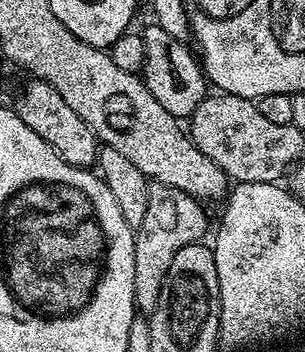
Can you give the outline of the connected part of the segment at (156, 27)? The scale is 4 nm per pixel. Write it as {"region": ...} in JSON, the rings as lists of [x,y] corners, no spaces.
{"region":[[[149,22],[142,28],[142,37],[146,50],[142,79],[146,90],[154,94],[162,110],[171,116],[191,117],[193,110],[204,101],[206,95],[206,77],[197,53],[193,49],[191,52],[184,40],[174,38],[174,34],[166,34],[166,30],[162,30],[162,26],[155,22]]]}

